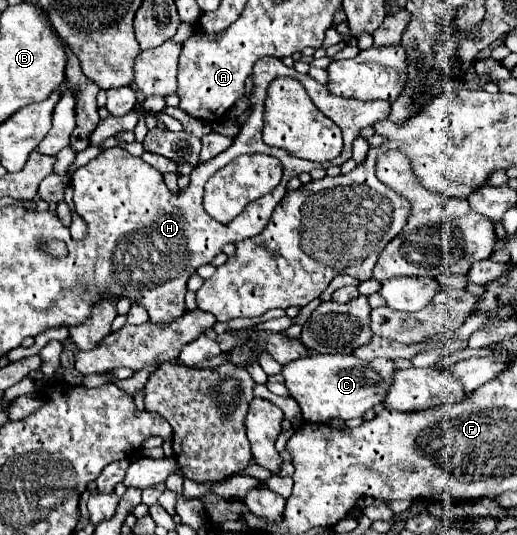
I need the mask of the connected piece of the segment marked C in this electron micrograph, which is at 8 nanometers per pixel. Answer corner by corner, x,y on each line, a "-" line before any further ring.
313,354
313,356
297,358
297,360
291,360
289,364
285,364
283,376
285,376
285,386
289,388
291,396
297,400
307,422
327,422
329,418
349,420
349,418
363,416
369,408
383,404
385,394
387,394
389,386
393,384
395,362
387,360
387,358
375,358
375,360
365,362
353,354

